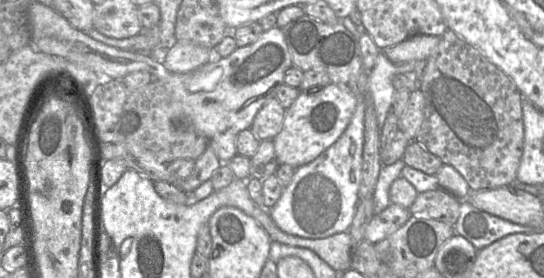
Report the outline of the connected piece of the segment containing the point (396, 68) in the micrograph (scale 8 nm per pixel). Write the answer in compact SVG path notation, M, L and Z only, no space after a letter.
M379 50L374 67L367 71L368 94L375 106L380 131L392 107L392 99L395 93L392 83L394 76L413 72L416 64L417 61L394 64L386 57L382 50Z

